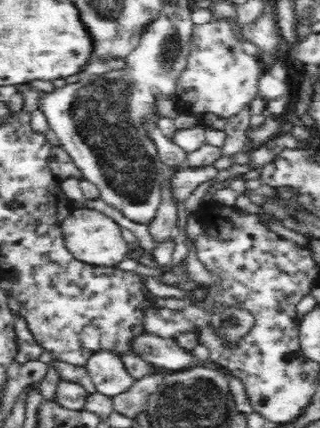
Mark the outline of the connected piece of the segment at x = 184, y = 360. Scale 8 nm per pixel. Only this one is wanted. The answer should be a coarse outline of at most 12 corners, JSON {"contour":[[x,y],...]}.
{"contour":[[147,329],[129,348],[157,368],[198,364],[175,340]]}

